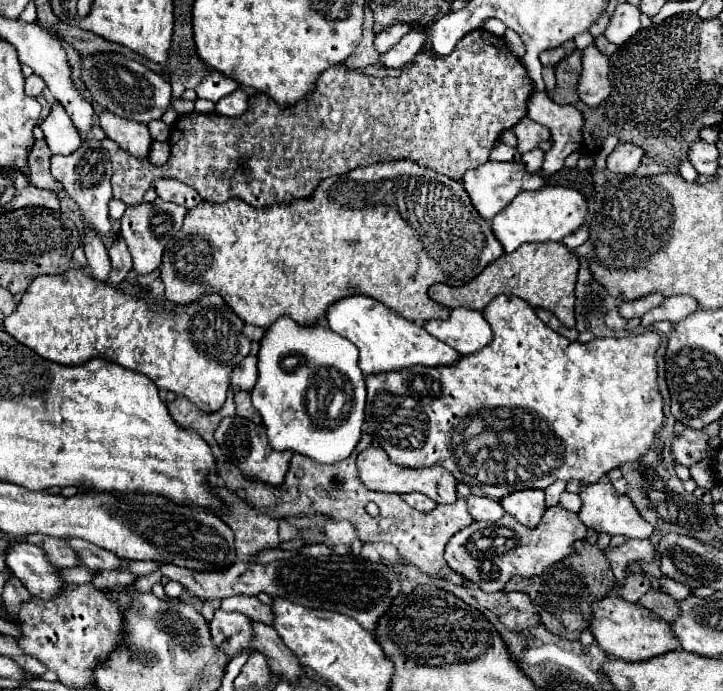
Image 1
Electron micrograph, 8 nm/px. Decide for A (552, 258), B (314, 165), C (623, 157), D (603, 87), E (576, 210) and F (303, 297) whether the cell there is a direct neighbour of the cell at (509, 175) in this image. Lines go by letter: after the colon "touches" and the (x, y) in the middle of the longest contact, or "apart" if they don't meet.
A: apart
B: touches (473, 168)
C: apart
D: apart
E: touches (515, 196)
F: touches (472, 204)

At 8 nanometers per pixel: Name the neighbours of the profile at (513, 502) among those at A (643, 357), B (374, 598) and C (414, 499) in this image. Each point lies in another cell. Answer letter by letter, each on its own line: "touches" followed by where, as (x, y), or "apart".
A: touches (520, 490)
B: apart
C: apart

